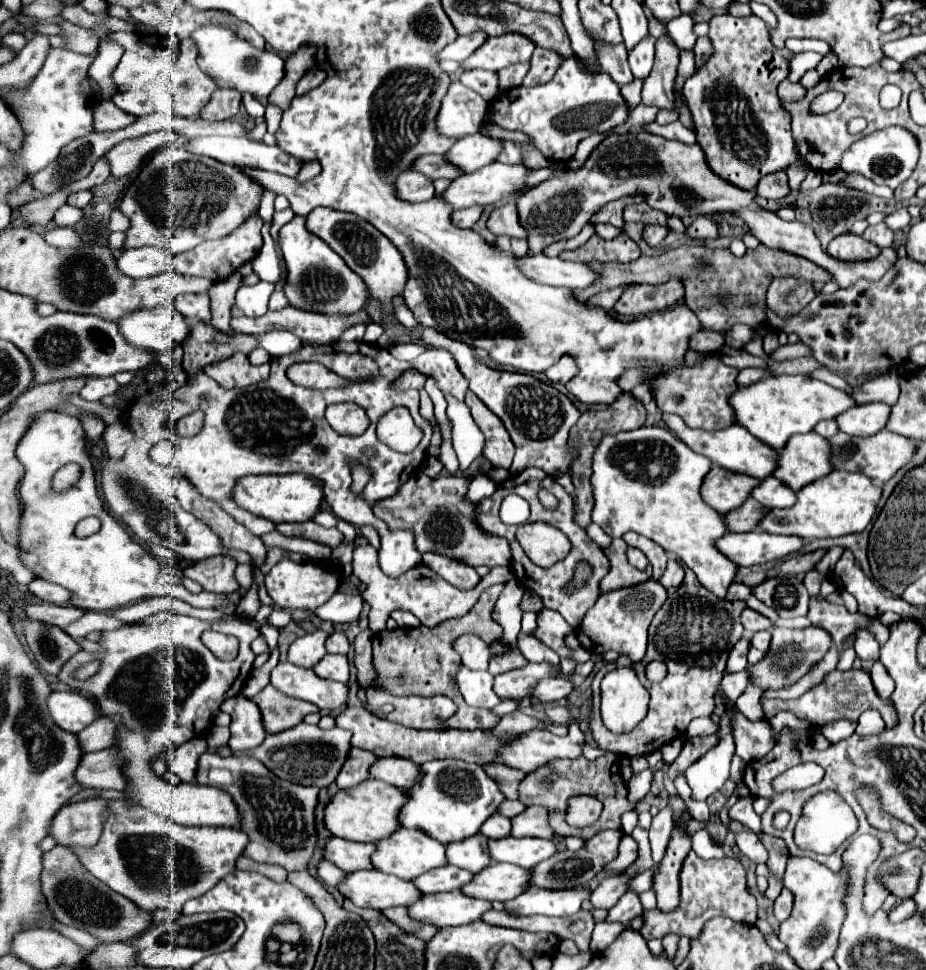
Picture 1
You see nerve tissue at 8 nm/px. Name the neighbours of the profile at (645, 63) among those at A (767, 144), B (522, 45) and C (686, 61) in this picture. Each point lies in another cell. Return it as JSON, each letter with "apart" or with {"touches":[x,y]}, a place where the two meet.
{"A":"apart","B":"apart","C":"apart"}

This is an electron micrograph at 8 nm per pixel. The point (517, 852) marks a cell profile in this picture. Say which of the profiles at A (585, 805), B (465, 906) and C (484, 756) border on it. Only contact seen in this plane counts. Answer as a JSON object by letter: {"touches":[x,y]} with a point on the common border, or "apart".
{"A":"apart","B":"apart","C":"apart"}

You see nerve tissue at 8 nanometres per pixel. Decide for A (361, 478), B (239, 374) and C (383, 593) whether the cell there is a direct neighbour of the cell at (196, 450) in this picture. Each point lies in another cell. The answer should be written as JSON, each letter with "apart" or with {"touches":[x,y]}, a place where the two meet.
{"A":{"touches":[351,478]},"B":{"touches":[237,387]},"C":{"touches":[393,576]}}

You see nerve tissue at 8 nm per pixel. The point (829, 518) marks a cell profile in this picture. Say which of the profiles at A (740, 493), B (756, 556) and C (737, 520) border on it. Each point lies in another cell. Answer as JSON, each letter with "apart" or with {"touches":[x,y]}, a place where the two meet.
{"A":"apart","B":{"touches":[782,534]},"C":{"touches":[761,518]}}

